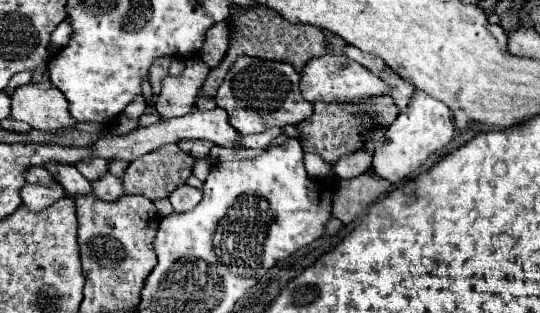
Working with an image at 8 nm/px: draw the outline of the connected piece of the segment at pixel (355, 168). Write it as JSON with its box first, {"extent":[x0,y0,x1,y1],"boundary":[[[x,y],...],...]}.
{"extent":[333,151,371,179],"boundary":[[[355,151],[349,155],[343,155],[335,165],[333,165],[333,173],[339,179],[353,179],[365,171],[369,171],[371,167],[371,153],[369,151]]]}

